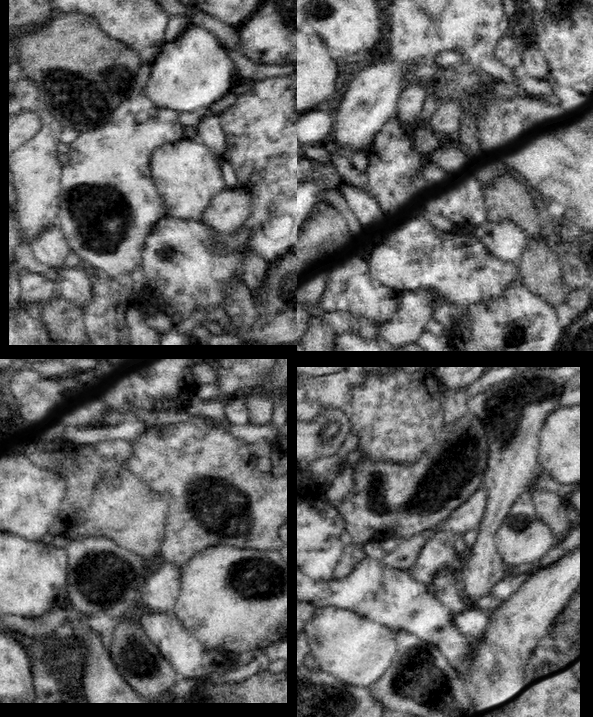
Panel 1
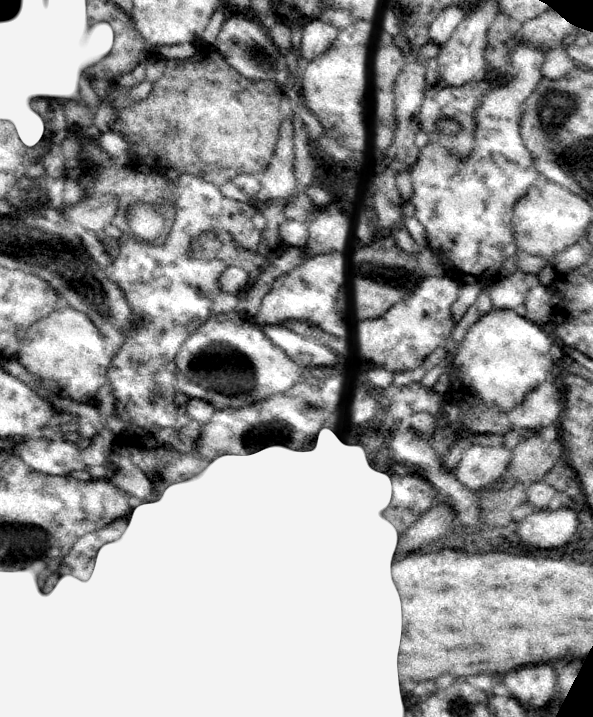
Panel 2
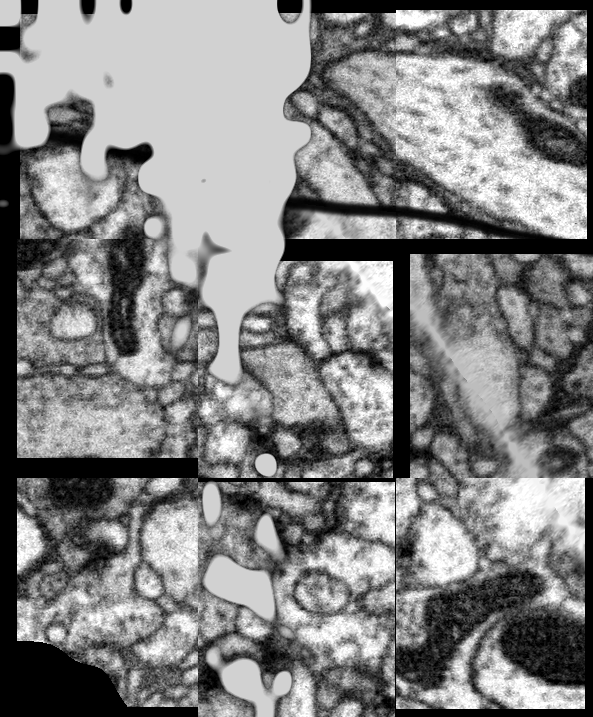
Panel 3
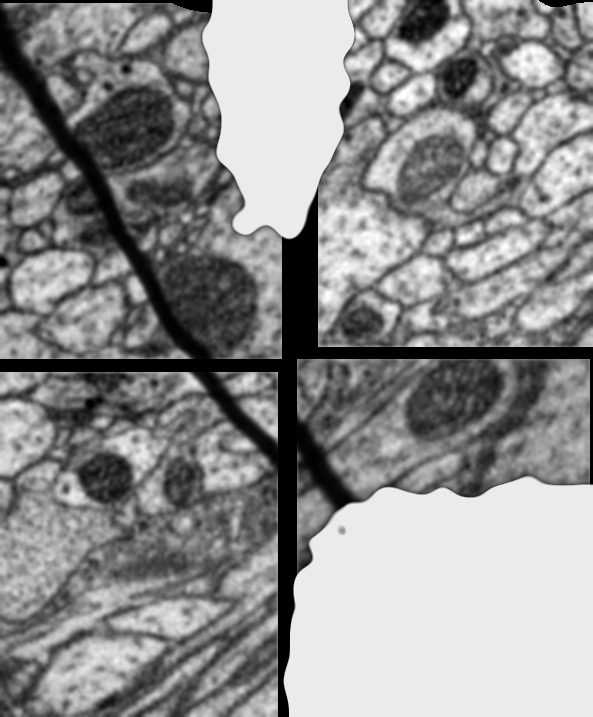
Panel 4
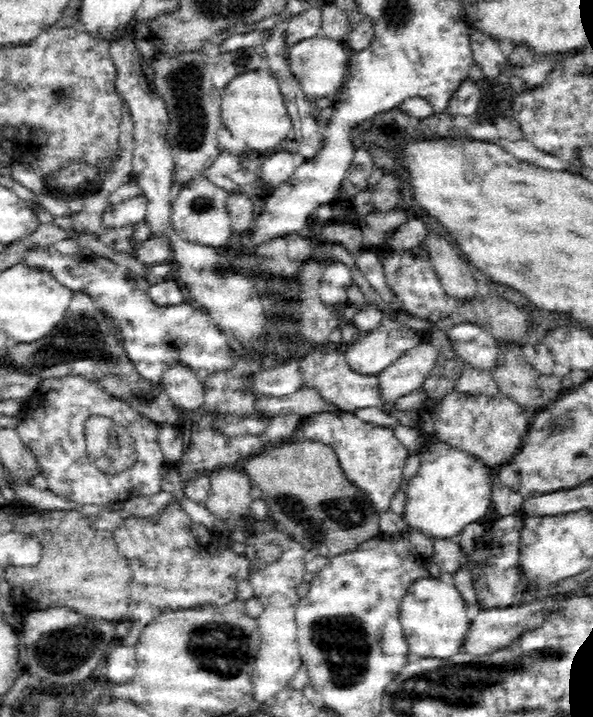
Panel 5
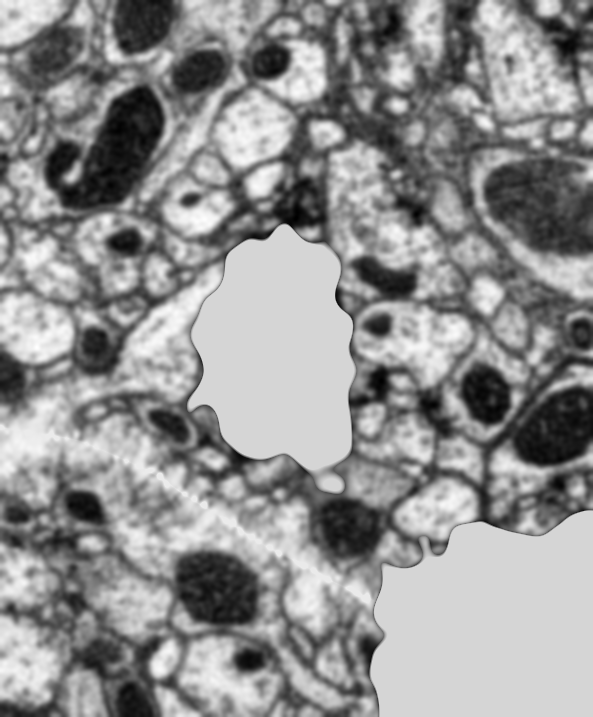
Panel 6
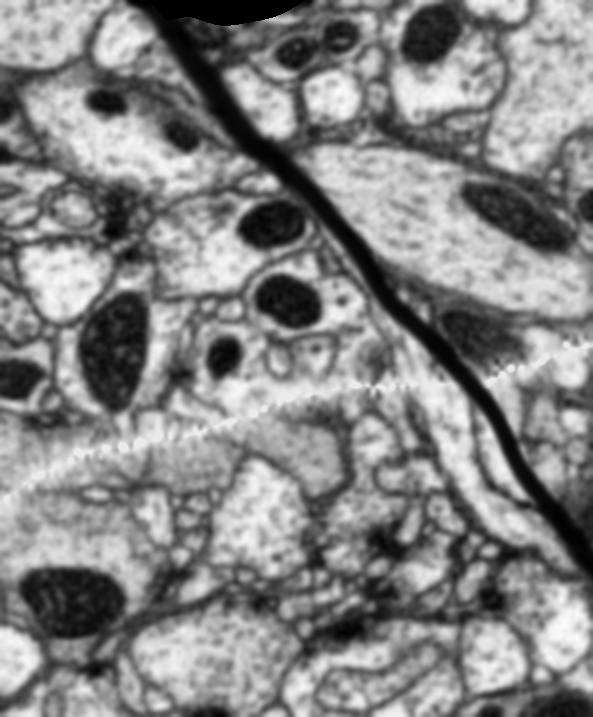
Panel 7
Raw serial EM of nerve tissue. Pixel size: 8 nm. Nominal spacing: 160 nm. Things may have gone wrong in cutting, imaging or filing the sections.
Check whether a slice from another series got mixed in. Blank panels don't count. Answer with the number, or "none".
4

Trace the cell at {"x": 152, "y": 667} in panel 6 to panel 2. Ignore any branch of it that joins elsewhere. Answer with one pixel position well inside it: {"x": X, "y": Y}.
{"x": 319, "y": 35}

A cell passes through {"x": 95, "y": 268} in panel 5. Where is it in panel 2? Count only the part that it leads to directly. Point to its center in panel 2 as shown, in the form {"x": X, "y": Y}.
{"x": 228, "y": 363}

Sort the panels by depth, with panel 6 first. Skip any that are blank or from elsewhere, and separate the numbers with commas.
6, 1, 5, 2, 3, 7

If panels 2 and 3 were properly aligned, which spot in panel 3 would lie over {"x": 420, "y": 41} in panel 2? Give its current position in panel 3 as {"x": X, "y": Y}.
{"x": 251, "y": 647}

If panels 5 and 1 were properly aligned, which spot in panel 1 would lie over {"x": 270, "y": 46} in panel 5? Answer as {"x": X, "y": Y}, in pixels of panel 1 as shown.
{"x": 302, "y": 0}

